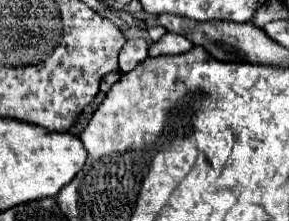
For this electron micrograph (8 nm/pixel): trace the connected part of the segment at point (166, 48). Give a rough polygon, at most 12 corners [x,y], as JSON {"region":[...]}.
{"region":[[165,33],[149,55],[179,55],[193,47],[177,33]]}

